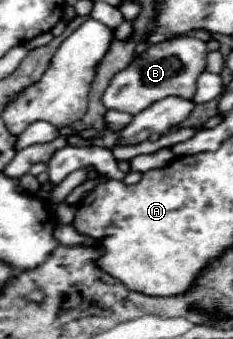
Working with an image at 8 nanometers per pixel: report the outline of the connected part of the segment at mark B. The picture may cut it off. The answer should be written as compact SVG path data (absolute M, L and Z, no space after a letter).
M176 38L168 44L162 42L150 46L140 58L132 60L132 64L126 70L114 76L102 98L104 106L110 110L138 114L152 102L172 94L192 98L196 94L196 80L206 70L206 52L206 42L198 38Z

